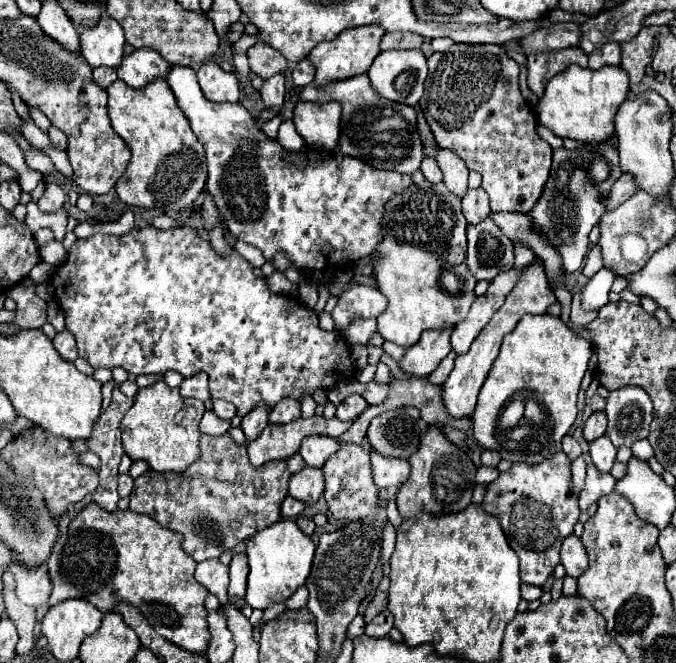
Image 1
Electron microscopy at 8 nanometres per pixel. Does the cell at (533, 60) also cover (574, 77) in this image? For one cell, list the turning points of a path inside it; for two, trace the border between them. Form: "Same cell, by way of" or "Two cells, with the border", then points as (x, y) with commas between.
Two cells, with the border (539, 100), (544, 96), (546, 85), (552, 77), (568, 70), (571, 66), (587, 68)

